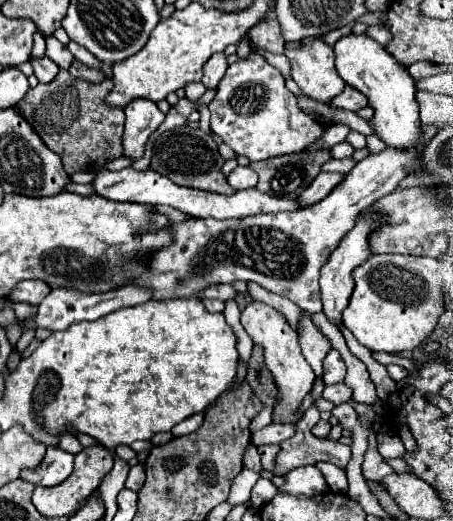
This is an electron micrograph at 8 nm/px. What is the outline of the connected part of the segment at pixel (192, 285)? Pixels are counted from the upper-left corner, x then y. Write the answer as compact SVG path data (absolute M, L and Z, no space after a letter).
M423 127L423 139L413 151L397 151L397 149L385 149L377 155L367 155L361 163L357 163L349 175L343 179L329 197L321 199L317 205L309 205L297 211L287 213L275 213L275 215L255 215L255 217L243 217L243 219L189 219L183 223L173 223L167 215L155 215L147 223L147 231L161 231L165 227L171 229L173 241L165 245L165 249L155 249L153 257L149 257L149 273L141 277L141 281L129 281L137 287L151 289L155 301L165 299L191 299L199 297L199 293L211 285L219 283L233 283L233 281L245 281L245 283L257 283L263 289L269 289L271 293L277 293L281 297L287 297L295 305L299 305L307 313L321 311L321 295L319 295L319 271L333 253L333 249L339 245L341 237L345 237L355 223L355 217L369 205L373 205L377 199L389 195L397 189L397 183L407 177L405 165L409 165L417 153L431 141L431 137L437 133L435 127Z

